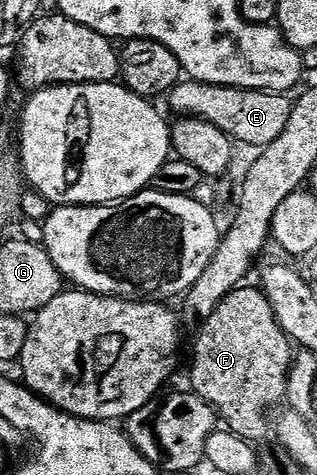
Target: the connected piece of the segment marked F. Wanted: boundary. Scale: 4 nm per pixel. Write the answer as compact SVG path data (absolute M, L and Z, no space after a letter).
M237 288L214 308L212 315L203 319L199 327L200 335L196 338L196 347L192 350L192 386L191 393L211 404L213 410L222 419L223 425L247 442L259 443L259 438L270 434L270 418L268 413L276 401L286 395L288 370L292 366L294 346L284 329L274 316L274 308L270 308L270 300L266 300L263 290L253 288L244 290Z

